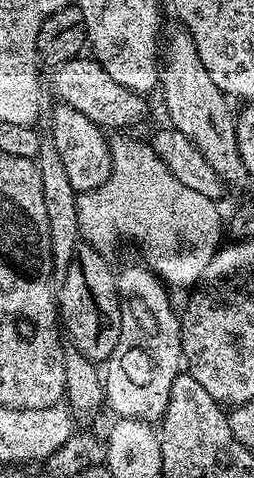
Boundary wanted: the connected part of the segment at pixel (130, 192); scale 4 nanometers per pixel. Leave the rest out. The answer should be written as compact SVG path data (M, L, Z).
M115 135L110 138L111 174L101 187L91 189L88 193L78 194L76 199L79 232L86 244L95 246L100 251L107 251L110 245L118 243L122 237L136 241L143 248L142 260L159 276L171 294L171 304L182 311L191 297L191 291L203 280L205 267L209 259L221 247L219 236L225 233L225 217L219 214L214 200L205 195L197 195L190 187L185 187L165 163L151 149L146 140L138 141L135 137Z

